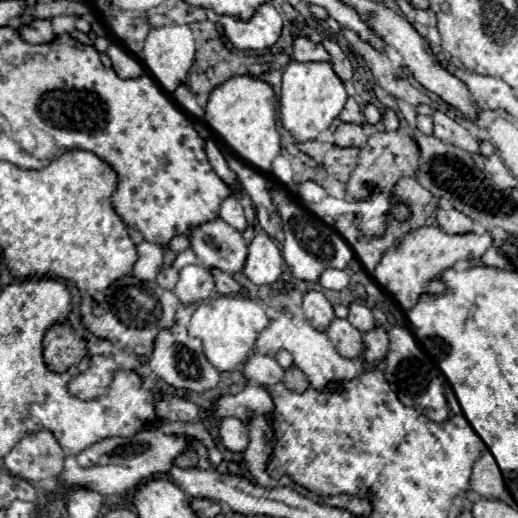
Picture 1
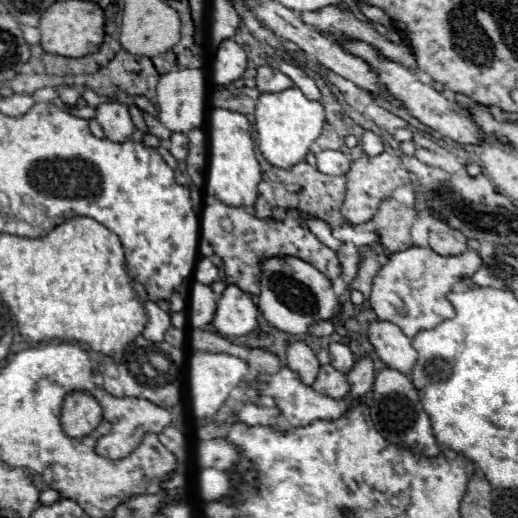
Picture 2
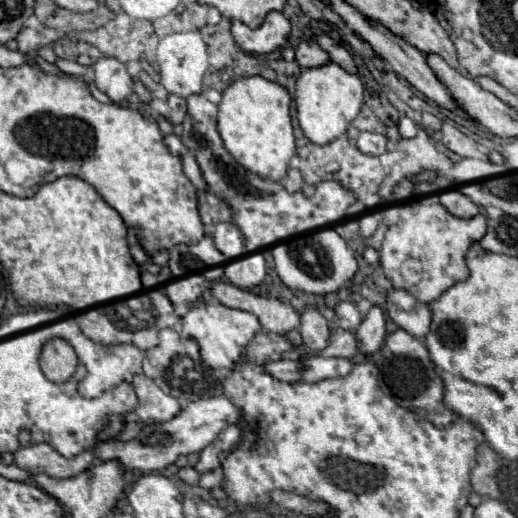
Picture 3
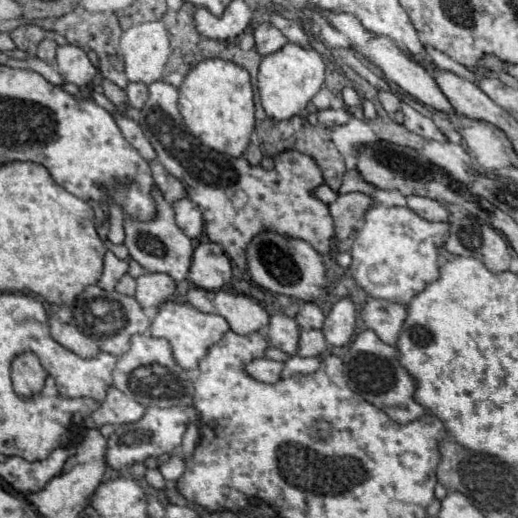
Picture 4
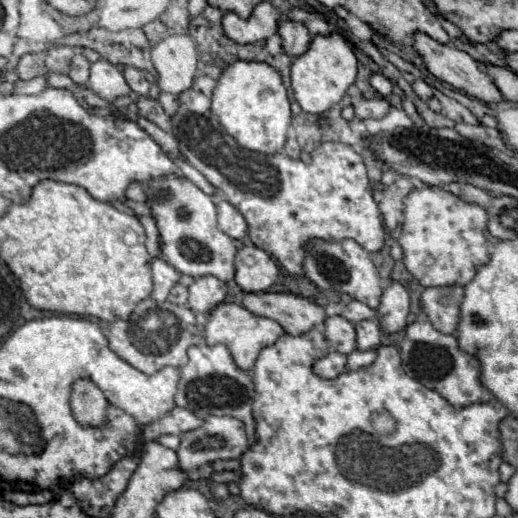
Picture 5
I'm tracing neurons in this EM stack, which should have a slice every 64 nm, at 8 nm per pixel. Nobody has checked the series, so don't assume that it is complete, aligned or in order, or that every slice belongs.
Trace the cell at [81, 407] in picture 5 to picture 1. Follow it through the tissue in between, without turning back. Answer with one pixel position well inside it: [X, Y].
[64, 348]

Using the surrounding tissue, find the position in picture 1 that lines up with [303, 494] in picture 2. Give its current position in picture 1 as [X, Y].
[314, 448]

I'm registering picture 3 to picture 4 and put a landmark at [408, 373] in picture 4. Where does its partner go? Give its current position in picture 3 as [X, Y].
[442, 374]

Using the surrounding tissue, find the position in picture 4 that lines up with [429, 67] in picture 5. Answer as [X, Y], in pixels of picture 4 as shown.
[399, 78]

